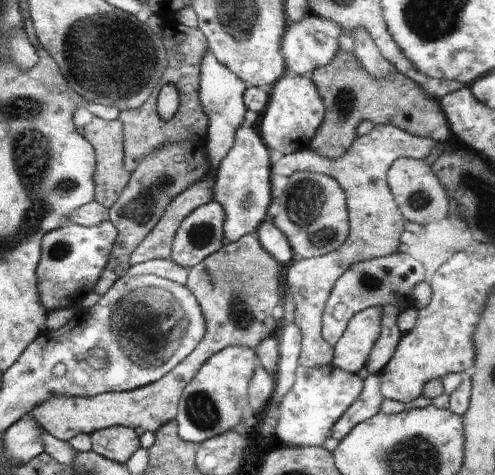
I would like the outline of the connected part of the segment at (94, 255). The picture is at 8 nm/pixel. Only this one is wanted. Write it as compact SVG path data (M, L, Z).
M109 220L98 226L86 227L70 222L65 227L47 232L42 238L42 262L39 263L39 295L43 307L52 312L77 307L95 290L107 263L118 232Z

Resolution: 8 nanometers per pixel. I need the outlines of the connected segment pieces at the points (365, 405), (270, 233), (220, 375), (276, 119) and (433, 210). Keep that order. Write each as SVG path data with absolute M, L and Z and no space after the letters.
M370 374L363 380L360 396L350 404L350 408L333 424L330 438L339 442L357 424L378 414L384 396L380 392L380 374Z
M266 218L256 231L258 240L264 247L264 250L267 250L268 254L281 267L286 268L291 264L293 252L292 248L290 248L290 242L288 242L284 232L280 232L280 228L272 220Z
M231 346L210 356L182 391L175 416L180 438L198 446L209 438L234 430L248 406L249 382L257 365L256 351L248 347Z
M286 72L268 91L268 104L257 125L264 144L284 155L310 149L310 142L326 114L323 100L311 77Z
M410 157L396 159L388 169L388 186L406 221L418 222L426 226L446 217L453 209L453 201L448 198L448 192L444 184L438 180L434 169L435 166L428 165L425 160Z

